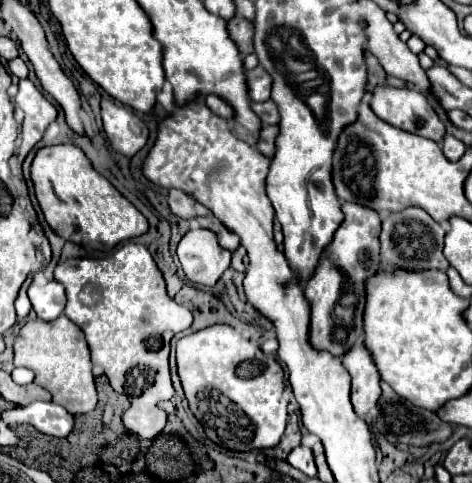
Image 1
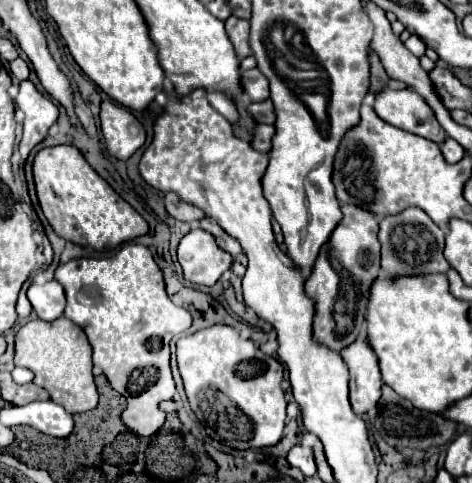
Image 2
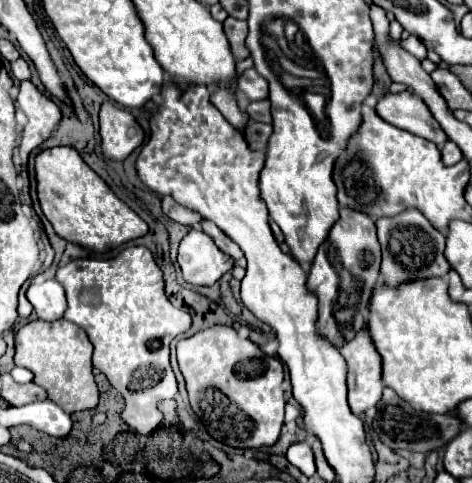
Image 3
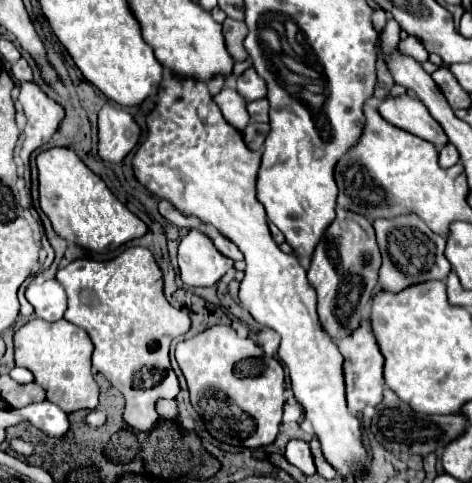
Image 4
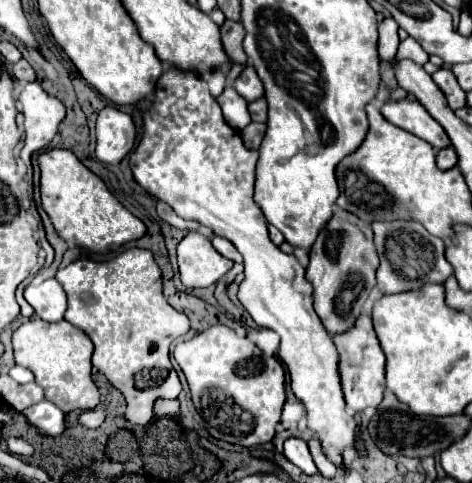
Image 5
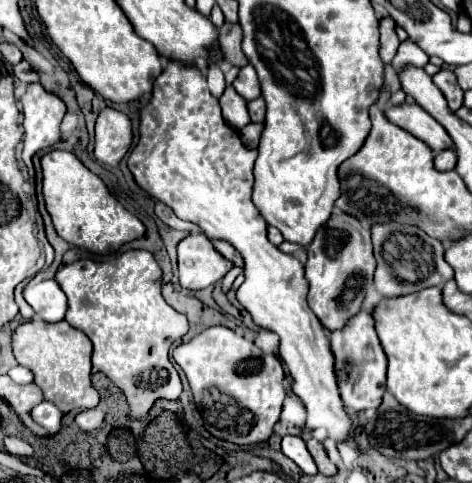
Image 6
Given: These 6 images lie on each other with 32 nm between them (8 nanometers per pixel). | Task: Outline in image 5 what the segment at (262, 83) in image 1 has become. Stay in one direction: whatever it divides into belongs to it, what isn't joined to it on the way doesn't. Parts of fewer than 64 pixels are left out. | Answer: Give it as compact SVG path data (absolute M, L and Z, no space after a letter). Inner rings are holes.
M252 66L244 68L244 72L236 78L236 92L242 98L246 98L248 102L258 100L258 98L264 96L264 84L262 84L262 80L258 78L258 74Z

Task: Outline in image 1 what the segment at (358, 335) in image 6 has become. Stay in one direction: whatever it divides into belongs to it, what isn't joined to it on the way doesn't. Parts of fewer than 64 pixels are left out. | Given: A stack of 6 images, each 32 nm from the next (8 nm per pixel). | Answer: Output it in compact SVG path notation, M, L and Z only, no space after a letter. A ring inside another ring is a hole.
M364 346L352 348L344 354L344 368L352 376L352 406L354 412L364 418L380 398L380 374L374 368L374 360Z

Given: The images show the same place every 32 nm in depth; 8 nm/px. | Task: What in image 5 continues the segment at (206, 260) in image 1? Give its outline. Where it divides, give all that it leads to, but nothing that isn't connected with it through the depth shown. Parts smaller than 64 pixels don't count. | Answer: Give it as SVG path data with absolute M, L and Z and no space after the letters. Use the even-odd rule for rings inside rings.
M188 232L178 244L178 266L186 288L206 288L232 268L232 260L218 254L206 234Z

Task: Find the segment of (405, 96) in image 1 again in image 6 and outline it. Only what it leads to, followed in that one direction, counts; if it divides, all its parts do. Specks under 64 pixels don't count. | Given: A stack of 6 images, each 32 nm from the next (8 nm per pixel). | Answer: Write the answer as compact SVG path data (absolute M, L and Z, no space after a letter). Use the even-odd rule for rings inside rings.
M404 102L398 106L390 106L384 110L384 114L396 126L404 128L406 132L420 138L422 142L428 142L428 146L434 152L440 152L442 148L452 148L452 140L448 132L416 102L414 104Z

